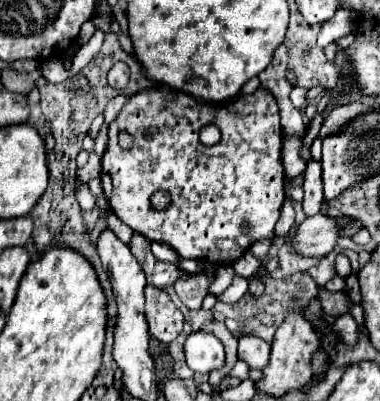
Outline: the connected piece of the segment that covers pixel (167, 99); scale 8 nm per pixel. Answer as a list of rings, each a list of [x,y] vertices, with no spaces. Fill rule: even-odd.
[[[158,86],[158,88],[150,88],[150,90],[144,90],[144,92],[138,92],[134,96],[130,96],[126,100],[126,104],[122,106],[118,118],[108,126],[108,148],[102,156],[102,186],[104,186],[104,194],[114,210],[114,214],[126,222],[134,232],[140,232],[142,236],[146,236],[148,240],[154,240],[154,242],[164,242],[168,244],[170,248],[176,250],[178,256],[182,258],[192,258],[192,260],[198,260],[198,258],[204,258],[206,262],[210,264],[216,264],[216,266],[230,266],[234,260],[238,260],[256,240],[262,240],[262,238],[274,238],[274,226],[276,226],[276,220],[280,216],[280,208],[282,208],[282,202],[284,202],[284,168],[282,168],[282,126],[280,126],[280,114],[278,114],[278,104],[276,104],[276,98],[260,88],[256,90],[254,94],[240,94],[238,98],[234,98],[232,102],[226,102],[226,104],[206,104],[194,96],[188,96],[188,94],[182,94],[182,92],[174,92],[172,88],[168,86]],[[208,124],[214,124],[220,128],[222,132],[222,138],[216,146],[204,146],[200,144],[198,140],[198,134],[200,134],[200,128],[208,126]],[[120,132],[126,132],[134,138],[132,142],[132,148],[130,150],[124,150],[120,148],[118,144],[118,134]],[[156,190],[166,190],[170,192],[172,196],[172,204],[166,208],[166,210],[154,210],[150,206],[150,196],[156,192]]]

